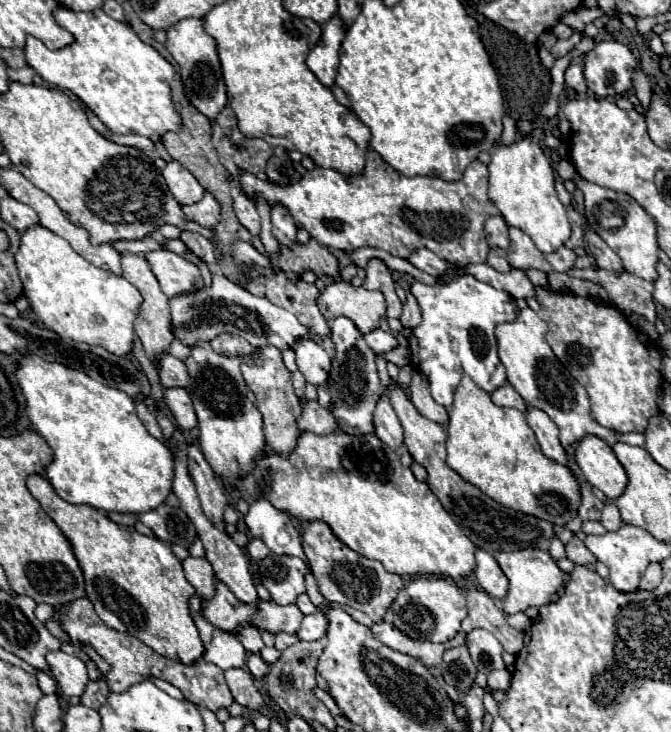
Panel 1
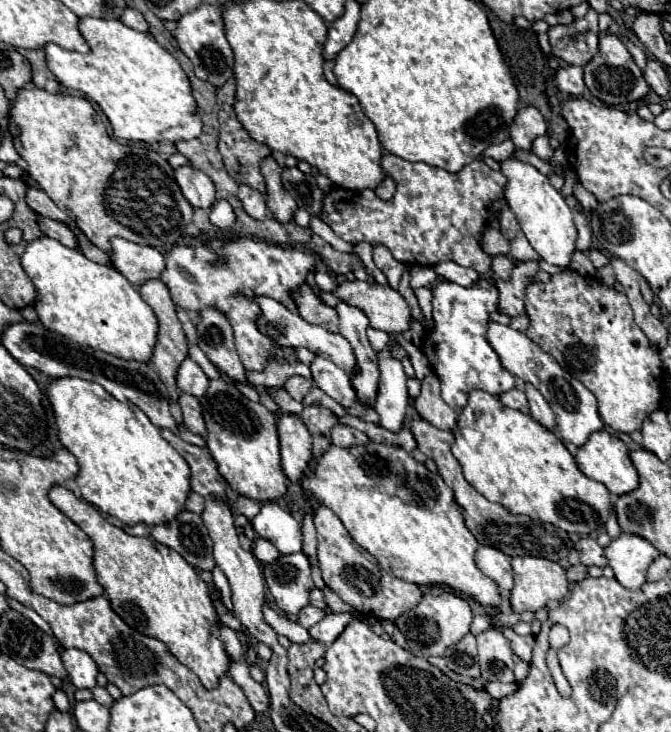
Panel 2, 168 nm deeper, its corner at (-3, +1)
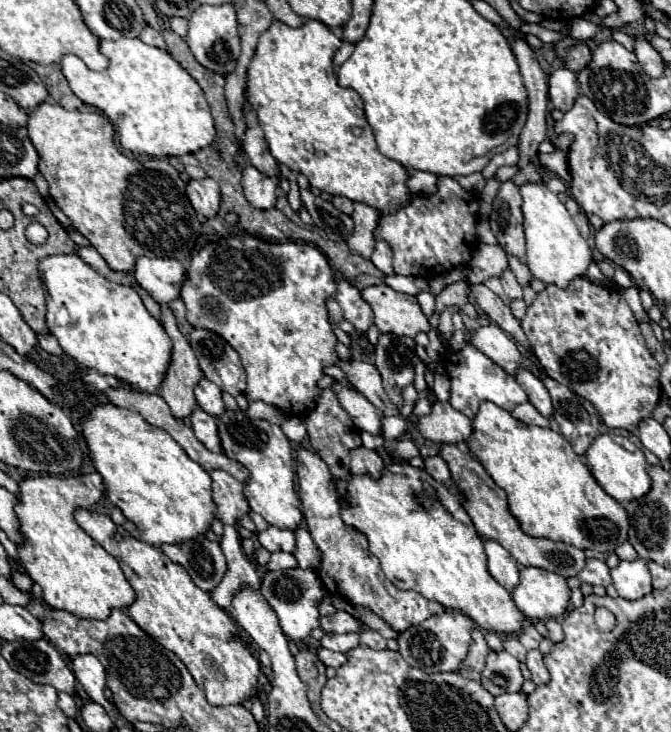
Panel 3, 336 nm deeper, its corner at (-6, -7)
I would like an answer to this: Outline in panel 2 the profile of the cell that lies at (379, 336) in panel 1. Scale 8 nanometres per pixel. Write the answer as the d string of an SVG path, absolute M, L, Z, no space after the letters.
M369 327L369 329L367 329L367 337L369 337L369 341L371 341L371 345L373 345L373 349L375 349L375 351L383 349L383 345L387 345L387 341L391 339L385 331L375 331L373 327Z

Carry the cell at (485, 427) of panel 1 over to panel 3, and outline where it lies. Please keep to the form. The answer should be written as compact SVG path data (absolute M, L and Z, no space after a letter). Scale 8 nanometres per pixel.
M484 401L480 405L478 415L472 419L472 427L474 431L466 441L468 449L476 455L480 465L494 479L494 483L506 491L508 509L526 535L564 541L578 549L594 549L602 553L612 553L620 543L626 541L628 515L624 507L596 483L588 465L572 451L572 445L560 433L526 425L490 401Z

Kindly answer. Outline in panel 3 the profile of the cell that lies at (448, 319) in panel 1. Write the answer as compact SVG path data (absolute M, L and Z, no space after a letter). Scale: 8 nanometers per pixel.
M466 341L466 345L460 351L448 349L444 357L444 369L446 369L446 375L450 377L450 401L448 403L470 419L474 419L474 415L478 413L478 405L482 401L492 401L498 407L512 411L518 403L524 403L528 399L524 389L518 385L516 377L508 375L502 367L490 361L490 357L486 357L482 351L474 349L470 341Z

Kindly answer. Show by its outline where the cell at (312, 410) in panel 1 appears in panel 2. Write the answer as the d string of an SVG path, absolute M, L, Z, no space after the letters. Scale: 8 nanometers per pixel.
M335 425L333 431L331 431L331 439L337 447L341 449L349 449L353 445L367 445L369 443L369 437L353 427L347 427L347 425Z

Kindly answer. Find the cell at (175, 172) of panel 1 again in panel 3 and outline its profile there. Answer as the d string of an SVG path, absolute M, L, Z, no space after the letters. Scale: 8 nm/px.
M190 179L186 185L186 195L200 217L214 217L220 209L220 187L214 179Z

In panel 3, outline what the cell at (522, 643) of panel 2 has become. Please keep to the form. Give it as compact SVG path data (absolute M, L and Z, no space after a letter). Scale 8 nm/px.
M532 649L532 651L528 651L528 655L526 655L526 667L530 669L530 673L532 673L532 681L534 681L536 685L544 685L544 683L548 683L550 675L548 675L548 669L546 669L546 665L544 665L544 661L542 661L542 653L540 653L540 649Z

